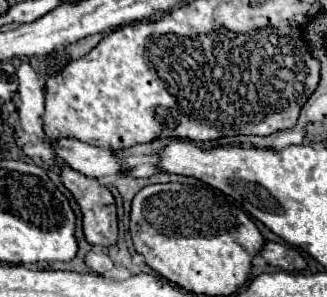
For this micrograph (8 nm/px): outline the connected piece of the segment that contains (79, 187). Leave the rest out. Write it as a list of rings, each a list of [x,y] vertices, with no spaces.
[[[54,160],[54,166],[60,168],[60,180],[62,184],[72,192],[74,200],[80,206],[82,212],[82,230],[84,230],[84,238],[88,244],[94,246],[114,246],[118,240],[118,216],[116,216],[116,200],[112,196],[112,192],[98,184],[98,180],[88,178],[88,176],[80,176],[80,172],[72,170],[68,164],[64,164],[62,160]]]

